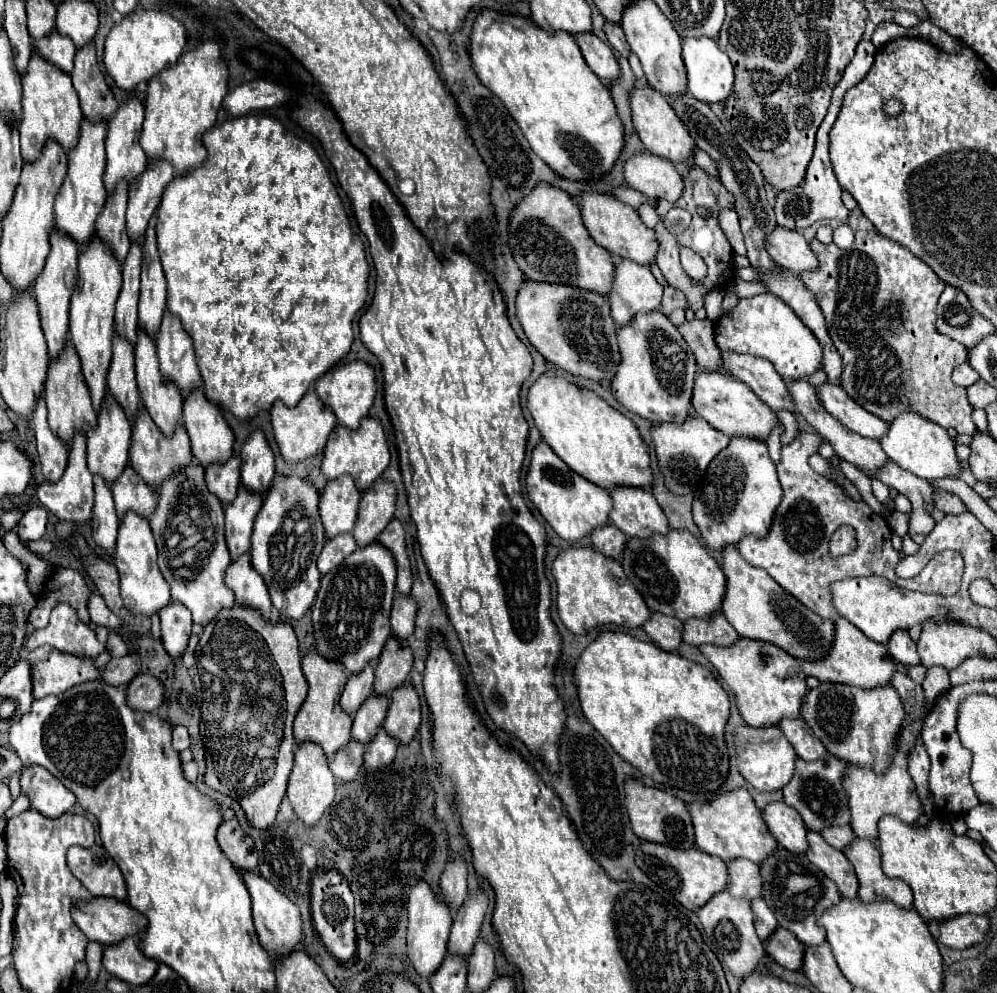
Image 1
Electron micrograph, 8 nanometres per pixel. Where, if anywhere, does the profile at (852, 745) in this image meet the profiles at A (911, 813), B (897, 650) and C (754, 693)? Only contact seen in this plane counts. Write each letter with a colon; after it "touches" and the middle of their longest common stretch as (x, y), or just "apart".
A: touches (889, 763)
B: apart
C: touches (803, 703)

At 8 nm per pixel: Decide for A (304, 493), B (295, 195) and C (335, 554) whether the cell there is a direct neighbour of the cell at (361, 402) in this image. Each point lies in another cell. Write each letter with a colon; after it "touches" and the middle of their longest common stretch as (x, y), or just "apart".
A: apart
B: touches (326, 371)
C: apart

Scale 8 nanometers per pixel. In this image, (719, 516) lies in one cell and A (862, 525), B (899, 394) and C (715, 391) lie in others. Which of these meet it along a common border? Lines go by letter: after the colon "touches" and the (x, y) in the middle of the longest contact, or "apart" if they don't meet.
A: touches (774, 514)
B: apart
C: touches (748, 437)

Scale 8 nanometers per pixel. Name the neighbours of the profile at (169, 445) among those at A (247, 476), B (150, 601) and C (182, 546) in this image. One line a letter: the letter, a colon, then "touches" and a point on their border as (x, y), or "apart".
A: apart
B: apart
C: touches (173, 473)

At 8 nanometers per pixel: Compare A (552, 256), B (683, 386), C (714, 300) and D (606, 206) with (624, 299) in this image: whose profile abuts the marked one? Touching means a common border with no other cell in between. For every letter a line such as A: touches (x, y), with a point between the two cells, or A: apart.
A: touches (613, 277)
B: touches (638, 314)
C: apart
D: touches (632, 261)

